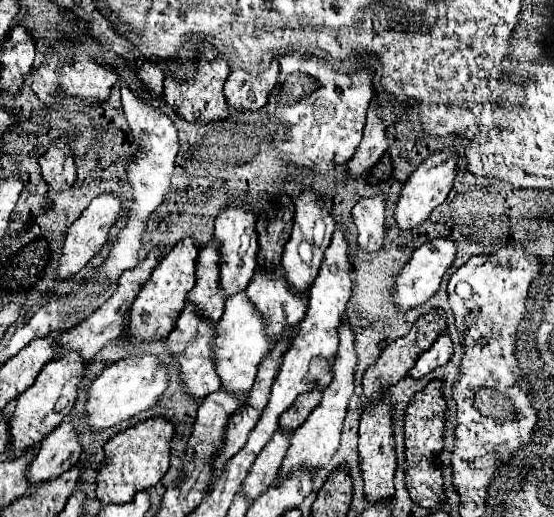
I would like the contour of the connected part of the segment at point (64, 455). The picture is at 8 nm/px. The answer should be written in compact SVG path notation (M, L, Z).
M61 422L51 434L47 434L37 448L35 458L27 468L27 482L35 488L41 482L49 482L59 478L69 466L77 464L81 458L81 444L77 432L73 430L73 422Z

